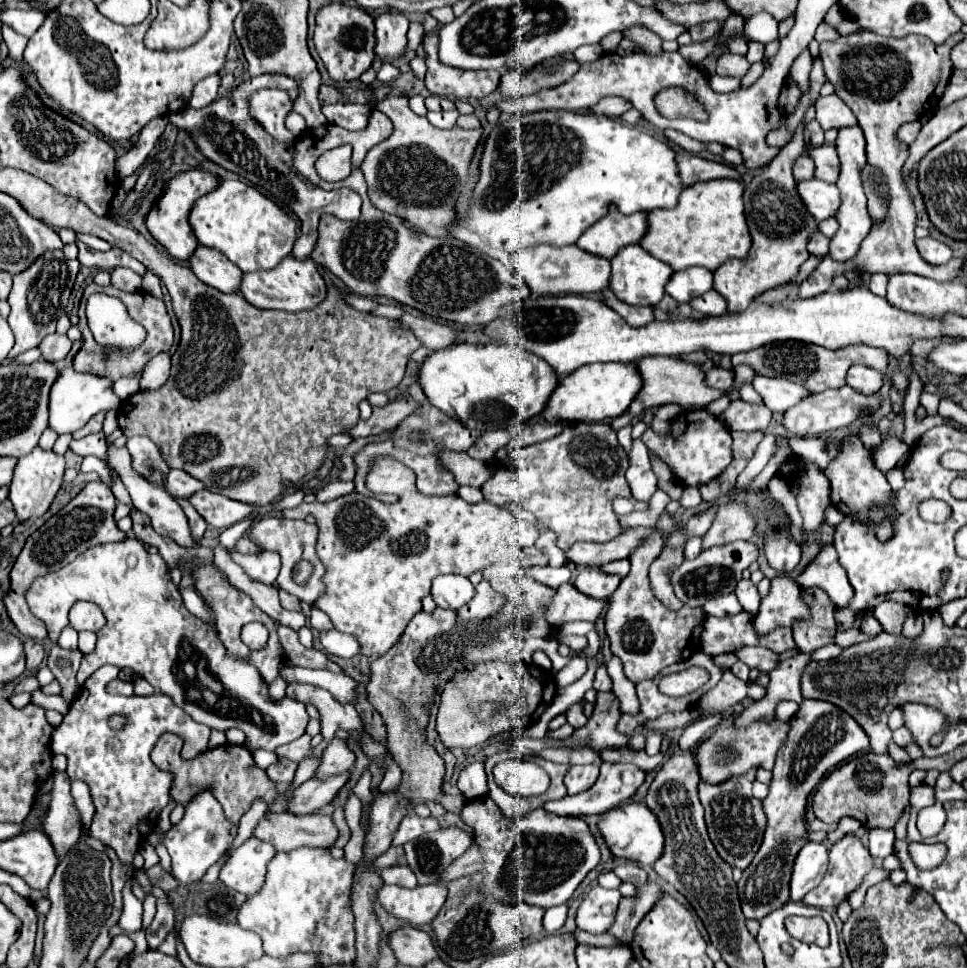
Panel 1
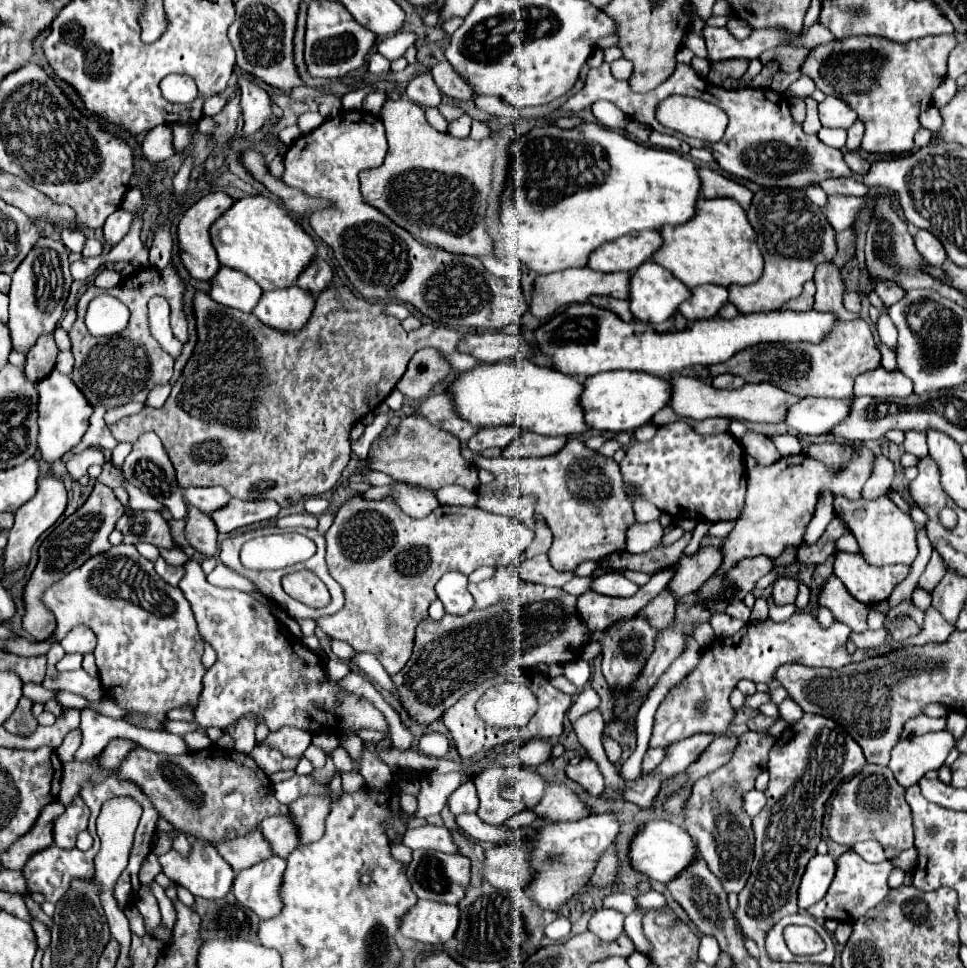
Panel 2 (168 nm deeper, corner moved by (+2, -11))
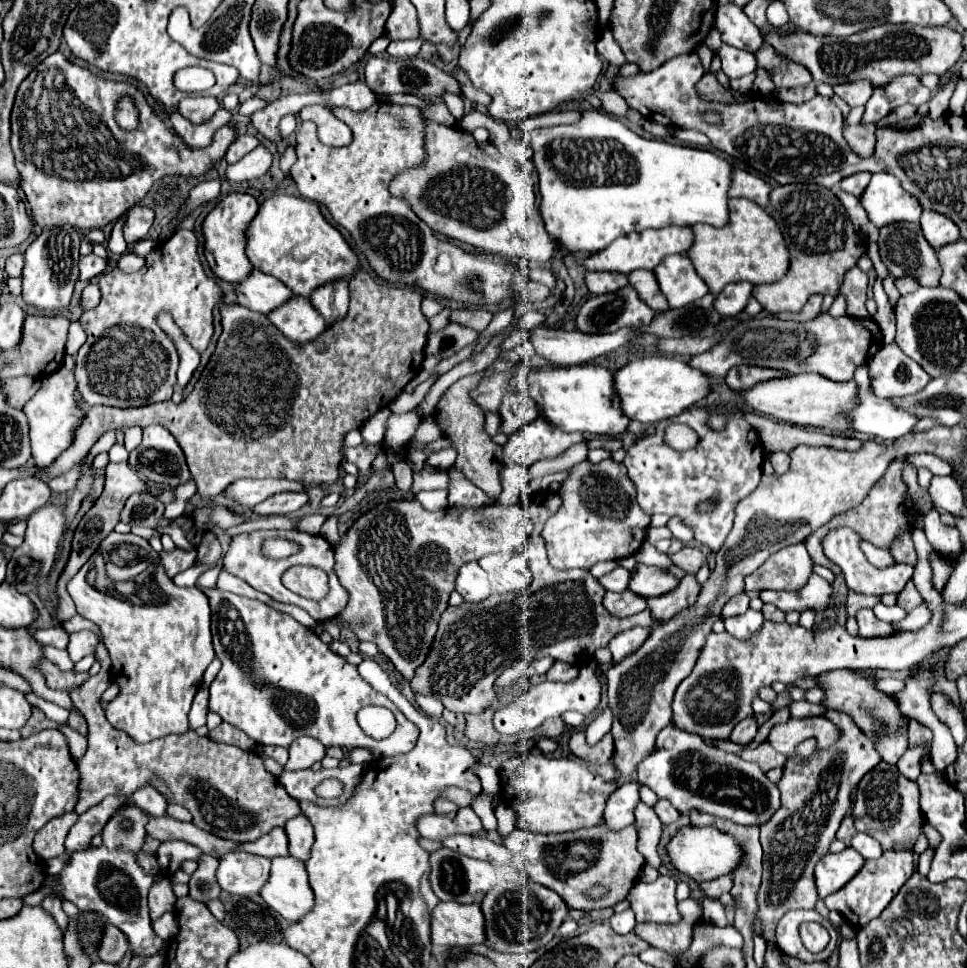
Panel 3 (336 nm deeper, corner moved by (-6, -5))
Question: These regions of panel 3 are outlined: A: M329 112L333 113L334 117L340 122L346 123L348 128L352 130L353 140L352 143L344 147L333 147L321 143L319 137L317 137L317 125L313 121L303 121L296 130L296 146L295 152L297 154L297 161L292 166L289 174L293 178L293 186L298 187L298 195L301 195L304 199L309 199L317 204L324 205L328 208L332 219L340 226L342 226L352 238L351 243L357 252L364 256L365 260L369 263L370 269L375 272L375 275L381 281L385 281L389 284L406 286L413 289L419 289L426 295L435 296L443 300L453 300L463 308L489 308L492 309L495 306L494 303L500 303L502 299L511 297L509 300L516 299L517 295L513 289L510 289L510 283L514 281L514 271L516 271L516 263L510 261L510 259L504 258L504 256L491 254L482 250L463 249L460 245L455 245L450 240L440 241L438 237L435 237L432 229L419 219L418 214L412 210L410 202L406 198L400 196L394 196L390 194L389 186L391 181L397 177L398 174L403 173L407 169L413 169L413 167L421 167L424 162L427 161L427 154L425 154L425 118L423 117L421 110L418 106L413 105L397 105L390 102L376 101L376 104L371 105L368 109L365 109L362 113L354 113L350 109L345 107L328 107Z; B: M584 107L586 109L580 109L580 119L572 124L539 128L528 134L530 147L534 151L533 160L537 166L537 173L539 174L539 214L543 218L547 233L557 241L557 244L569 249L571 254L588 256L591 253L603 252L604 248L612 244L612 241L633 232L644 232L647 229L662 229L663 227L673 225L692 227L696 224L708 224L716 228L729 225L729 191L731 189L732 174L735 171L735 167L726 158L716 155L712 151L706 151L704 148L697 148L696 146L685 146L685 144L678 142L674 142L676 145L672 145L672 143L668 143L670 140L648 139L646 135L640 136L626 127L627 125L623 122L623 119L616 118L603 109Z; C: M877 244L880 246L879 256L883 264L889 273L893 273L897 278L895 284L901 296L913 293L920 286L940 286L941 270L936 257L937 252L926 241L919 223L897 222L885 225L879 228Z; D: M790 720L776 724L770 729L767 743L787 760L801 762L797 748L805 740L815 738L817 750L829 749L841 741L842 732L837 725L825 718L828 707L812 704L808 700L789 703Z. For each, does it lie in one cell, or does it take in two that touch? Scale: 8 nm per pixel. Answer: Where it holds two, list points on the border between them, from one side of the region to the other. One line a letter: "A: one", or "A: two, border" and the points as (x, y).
A: one
B: one
C: two, border (897, 278), (912, 275), (921, 285)
D: two, border (824, 716), (807, 718), (791, 718)

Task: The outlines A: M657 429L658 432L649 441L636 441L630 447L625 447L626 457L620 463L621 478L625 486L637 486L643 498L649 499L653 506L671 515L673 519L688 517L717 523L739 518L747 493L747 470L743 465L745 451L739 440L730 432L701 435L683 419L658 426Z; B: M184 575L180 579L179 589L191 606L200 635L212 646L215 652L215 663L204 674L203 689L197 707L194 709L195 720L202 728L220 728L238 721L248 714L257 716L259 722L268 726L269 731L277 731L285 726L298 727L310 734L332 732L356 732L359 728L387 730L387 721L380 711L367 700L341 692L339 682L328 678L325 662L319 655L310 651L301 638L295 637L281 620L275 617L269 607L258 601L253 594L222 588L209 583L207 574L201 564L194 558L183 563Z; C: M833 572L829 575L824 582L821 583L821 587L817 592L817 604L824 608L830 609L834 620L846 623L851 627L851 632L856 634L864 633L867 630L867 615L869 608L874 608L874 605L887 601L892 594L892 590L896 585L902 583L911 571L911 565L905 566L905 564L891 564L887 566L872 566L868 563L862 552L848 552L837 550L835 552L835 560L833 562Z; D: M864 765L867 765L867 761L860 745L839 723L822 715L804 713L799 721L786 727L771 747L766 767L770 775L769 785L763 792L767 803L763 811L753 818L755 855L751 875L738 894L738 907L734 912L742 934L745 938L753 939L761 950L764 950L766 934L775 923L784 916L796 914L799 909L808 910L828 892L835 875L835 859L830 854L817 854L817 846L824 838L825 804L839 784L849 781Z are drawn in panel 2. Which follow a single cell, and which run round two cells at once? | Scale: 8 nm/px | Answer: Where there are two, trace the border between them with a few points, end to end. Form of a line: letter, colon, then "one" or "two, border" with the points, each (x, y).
A: one
B: one
C: two, border (833, 572), (847, 590), (868, 608)
D: two, border (817, 854), (805, 866), (797, 888), (796, 904), (799, 908)

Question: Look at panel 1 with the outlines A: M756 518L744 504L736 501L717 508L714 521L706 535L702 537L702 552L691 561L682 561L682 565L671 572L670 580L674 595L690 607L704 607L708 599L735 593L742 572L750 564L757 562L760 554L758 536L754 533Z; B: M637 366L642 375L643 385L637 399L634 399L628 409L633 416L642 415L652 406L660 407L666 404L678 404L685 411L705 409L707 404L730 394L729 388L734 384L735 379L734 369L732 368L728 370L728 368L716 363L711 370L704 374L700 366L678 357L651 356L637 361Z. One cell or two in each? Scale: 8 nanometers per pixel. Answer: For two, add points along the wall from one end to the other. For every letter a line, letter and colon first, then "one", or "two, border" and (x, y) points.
A: two, border (757, 542), (754, 540), (738, 539), (724, 545), (713, 545), (702, 551)
B: two, border (705, 374), (705, 381), (711, 387), (728, 389)

